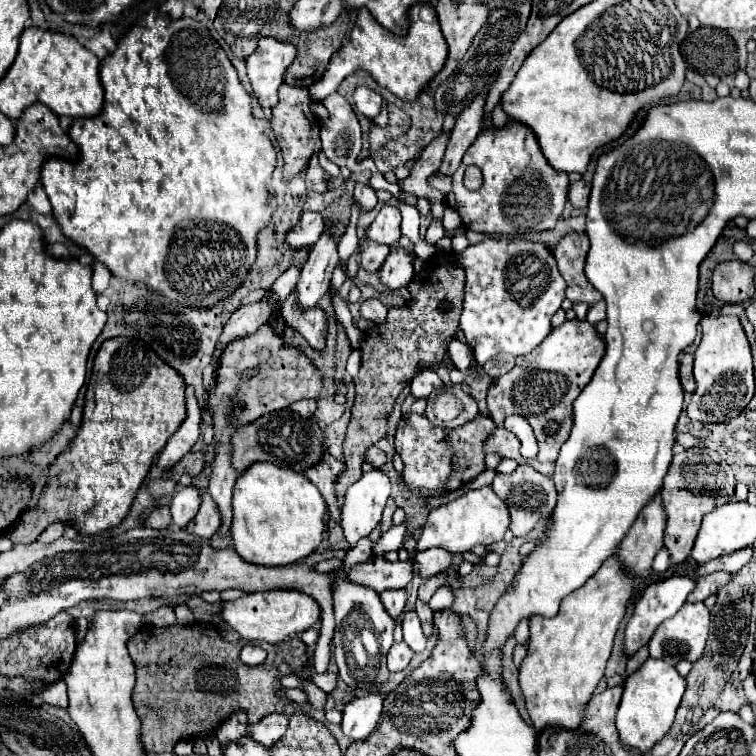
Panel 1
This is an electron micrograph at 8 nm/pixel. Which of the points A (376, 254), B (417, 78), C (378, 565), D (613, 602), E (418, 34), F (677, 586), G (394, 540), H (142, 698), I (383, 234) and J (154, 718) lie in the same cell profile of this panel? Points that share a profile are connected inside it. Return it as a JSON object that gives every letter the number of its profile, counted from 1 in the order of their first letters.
{"A":1,"B":2,"C":3,"D":4,"E":2,"F":5,"G":6,"H":7,"I":8,"J":7}

